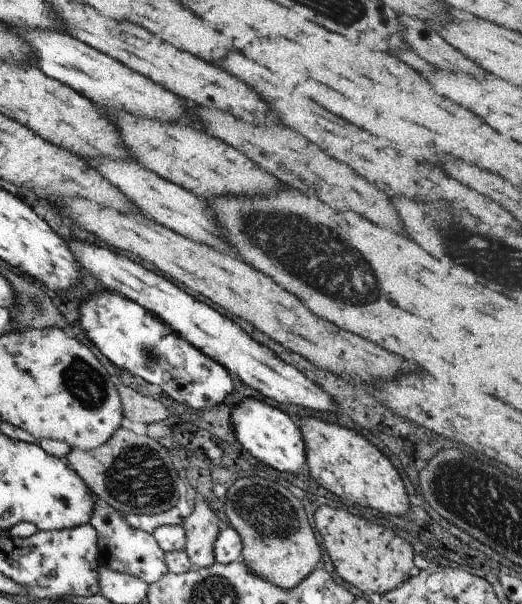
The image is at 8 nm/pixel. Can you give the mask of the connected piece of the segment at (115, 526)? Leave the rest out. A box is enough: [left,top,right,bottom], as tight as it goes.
[88,504,167,586]

